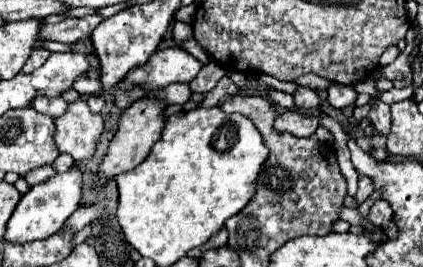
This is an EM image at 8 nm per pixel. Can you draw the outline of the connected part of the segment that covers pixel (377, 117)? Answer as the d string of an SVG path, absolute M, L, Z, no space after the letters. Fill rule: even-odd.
M375 101L371 111L369 111L369 119L375 125L377 133L381 133L383 137L387 137L391 133L391 113L389 113L389 105L385 105L383 101Z

